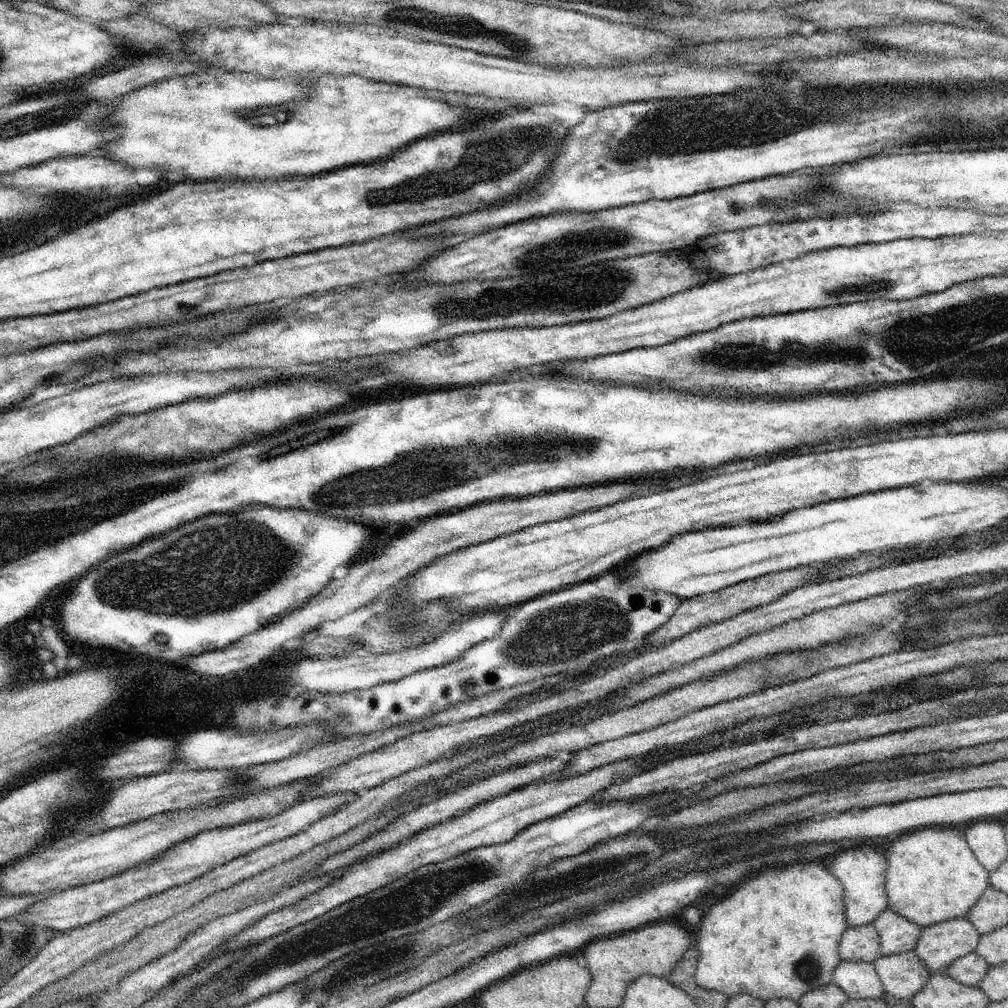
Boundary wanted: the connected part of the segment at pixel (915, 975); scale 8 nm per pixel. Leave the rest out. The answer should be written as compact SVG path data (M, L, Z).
M914 950L879 956L874 964L885 992L900 1000L912 1000L930 976L930 968Z

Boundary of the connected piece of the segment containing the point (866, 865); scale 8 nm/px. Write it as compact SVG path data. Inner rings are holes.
M868 842L848 846L833 856L831 870L834 872L834 876L838 876L838 880L842 880L842 884L844 884L845 916L849 927L858 928L864 924L874 923L878 916L886 910L888 906L885 878L887 868L886 848Z

